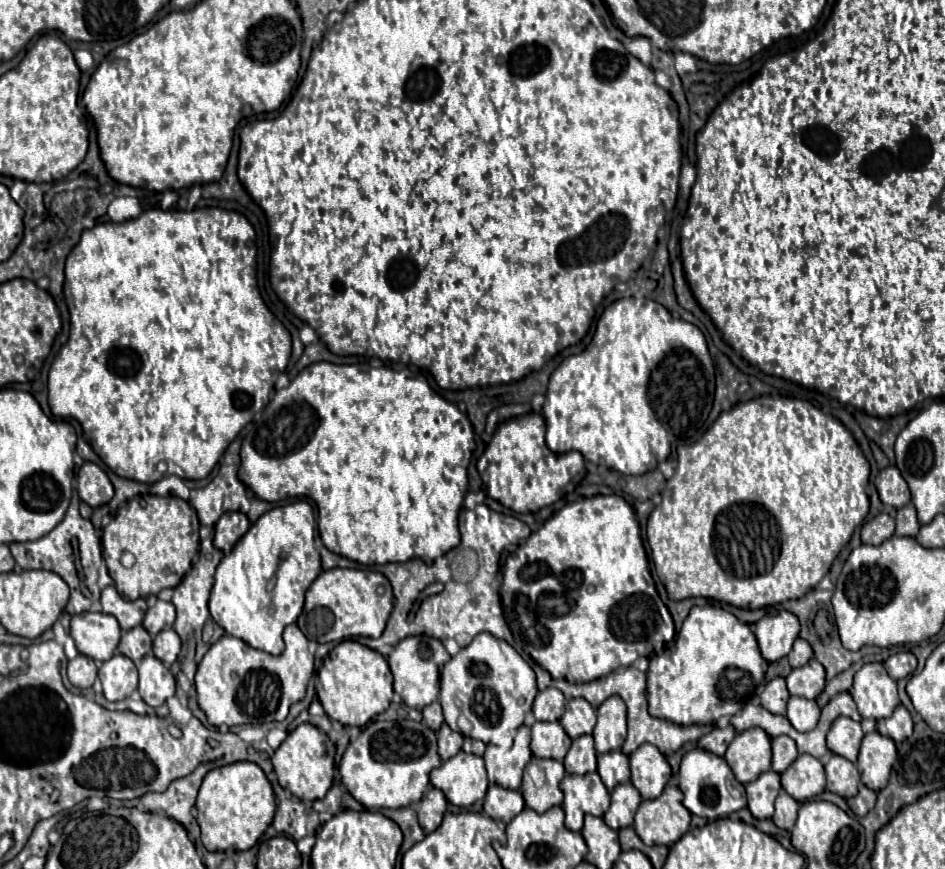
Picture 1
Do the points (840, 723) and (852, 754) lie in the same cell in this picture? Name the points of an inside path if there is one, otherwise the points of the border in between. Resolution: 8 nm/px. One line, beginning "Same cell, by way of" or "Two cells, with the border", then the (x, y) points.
Same cell, by way of (842, 749)

